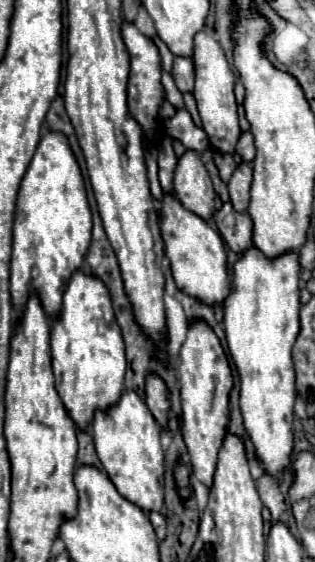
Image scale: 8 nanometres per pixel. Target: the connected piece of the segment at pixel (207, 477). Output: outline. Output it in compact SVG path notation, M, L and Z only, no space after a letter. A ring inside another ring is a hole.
M195 320L189 326L187 340L181 348L181 366L177 368L177 378L181 382L181 418L183 418L183 440L191 456L193 474L207 488L213 486L213 474L217 464L217 452L223 444L229 426L229 390L233 386L231 368L221 348L215 332L203 322Z

